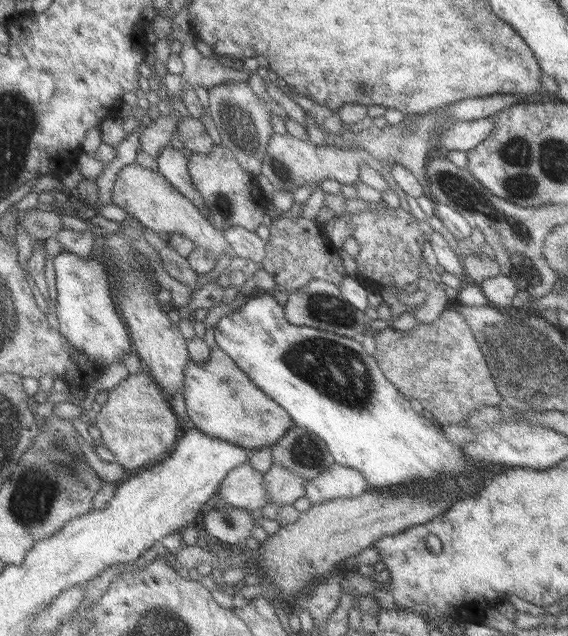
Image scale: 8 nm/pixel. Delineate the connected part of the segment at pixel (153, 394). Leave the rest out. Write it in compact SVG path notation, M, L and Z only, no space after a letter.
M145 367L108 391L101 410L92 417L92 425L101 432L99 441L112 452L113 461L127 470L147 466L153 460L157 464L167 458L175 450L179 436L179 416Z

